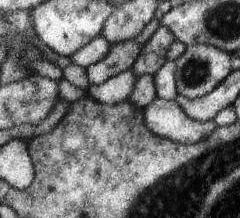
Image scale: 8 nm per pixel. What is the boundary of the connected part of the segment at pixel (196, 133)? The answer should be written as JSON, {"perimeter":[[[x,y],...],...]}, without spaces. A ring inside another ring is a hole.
{"perimeter":[[[160,96],[145,108],[145,112],[148,113],[148,129],[152,129],[152,133],[184,145],[204,141],[219,127],[216,120],[203,122],[192,119],[178,100]]]}

